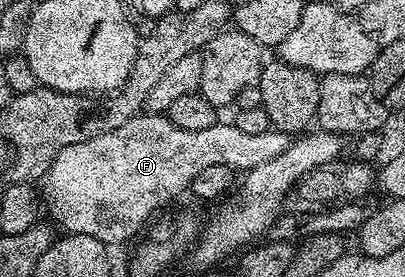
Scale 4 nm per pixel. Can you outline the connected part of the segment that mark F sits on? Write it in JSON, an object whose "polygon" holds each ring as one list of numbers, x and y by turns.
{"polygon":[[140,115,117,127,117,131,109,131,105,135,97,135,97,139,73,143,73,147,62,149,53,159,51,170,42,182,41,197,46,212,47,209,51,212,50,220,56,226,59,224,64,234,93,235,93,239,101,239,115,246,129,240,158,209,165,208,182,193,186,194,193,179,197,179,205,167,224,165,236,171,261,167,261,163,277,159,277,155,291,146,291,142,288,134,274,127,258,135,249,135,234,123,216,123,213,127,205,127,205,131,181,131,181,127,168,121,166,116]]}

